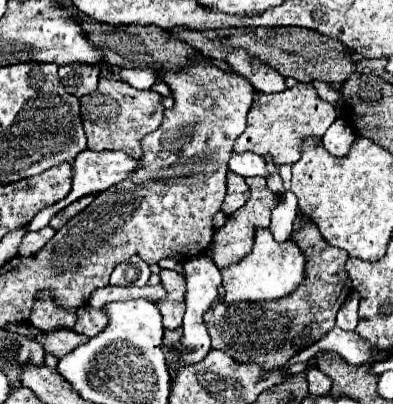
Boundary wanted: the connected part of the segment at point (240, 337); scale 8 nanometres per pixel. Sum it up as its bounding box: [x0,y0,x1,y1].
[204,216,352,374]

